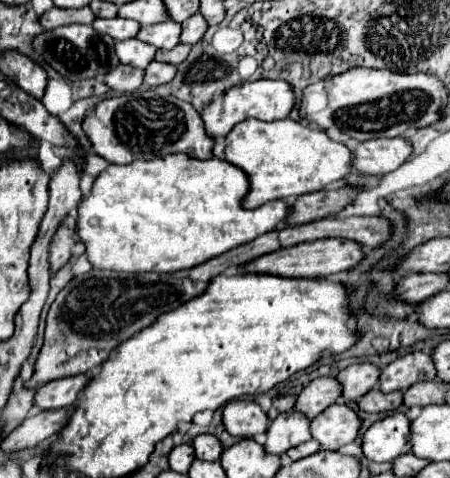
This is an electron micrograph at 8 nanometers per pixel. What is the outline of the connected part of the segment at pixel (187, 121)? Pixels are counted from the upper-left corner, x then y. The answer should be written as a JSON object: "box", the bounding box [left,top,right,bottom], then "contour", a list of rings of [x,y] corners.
{"box":[83,65,215,163],"contour":[[[119,65],[105,75],[105,85],[125,95],[101,101],[95,113],[85,117],[83,129],[91,139],[91,149],[111,163],[133,163],[137,159],[155,159],[169,153],[185,153],[195,159],[213,157],[215,139],[209,139],[195,107],[169,93],[159,95],[157,89],[139,89],[141,83],[143,71],[129,65]]]}

